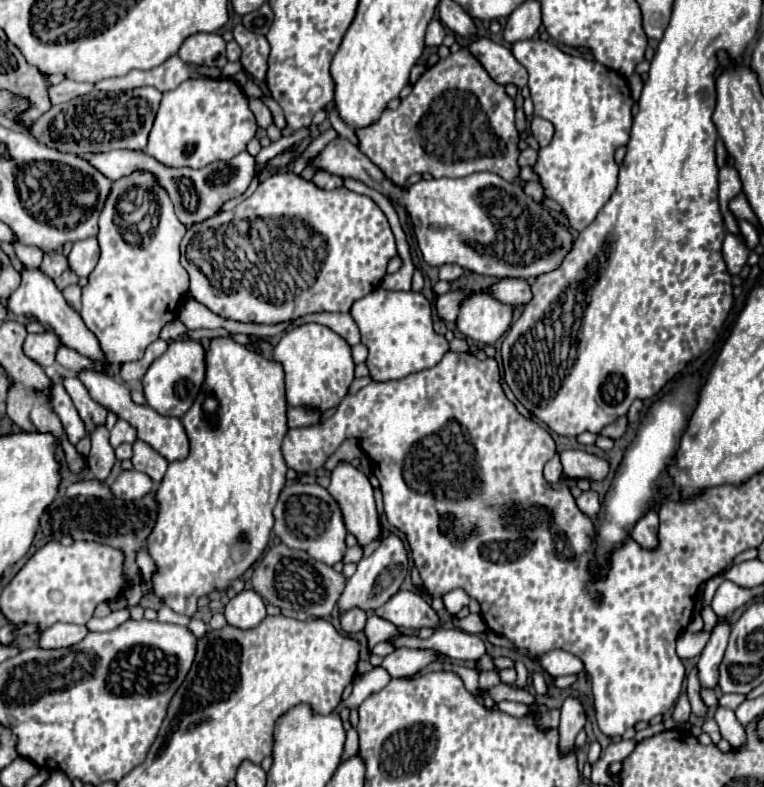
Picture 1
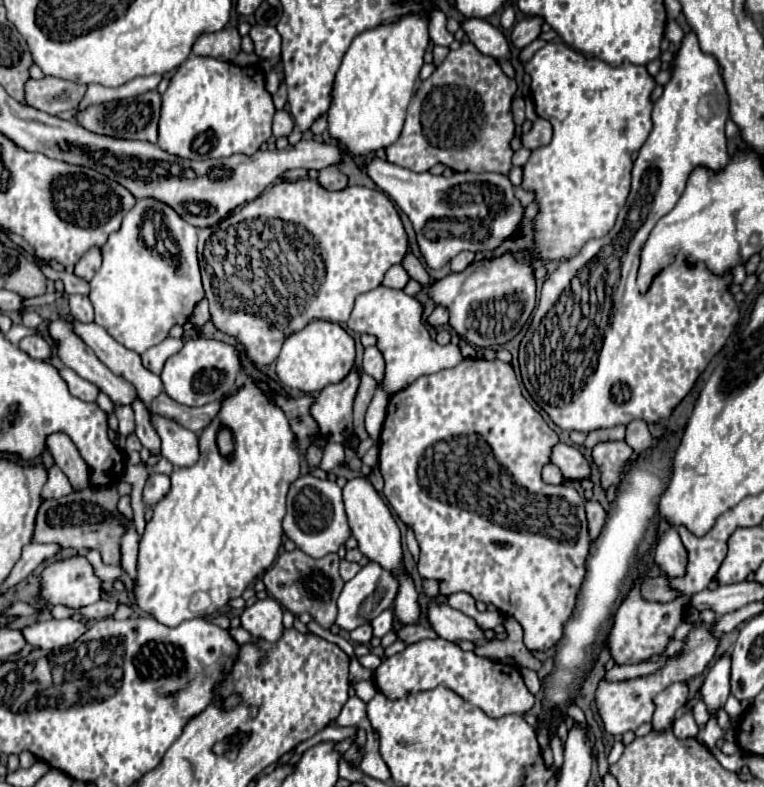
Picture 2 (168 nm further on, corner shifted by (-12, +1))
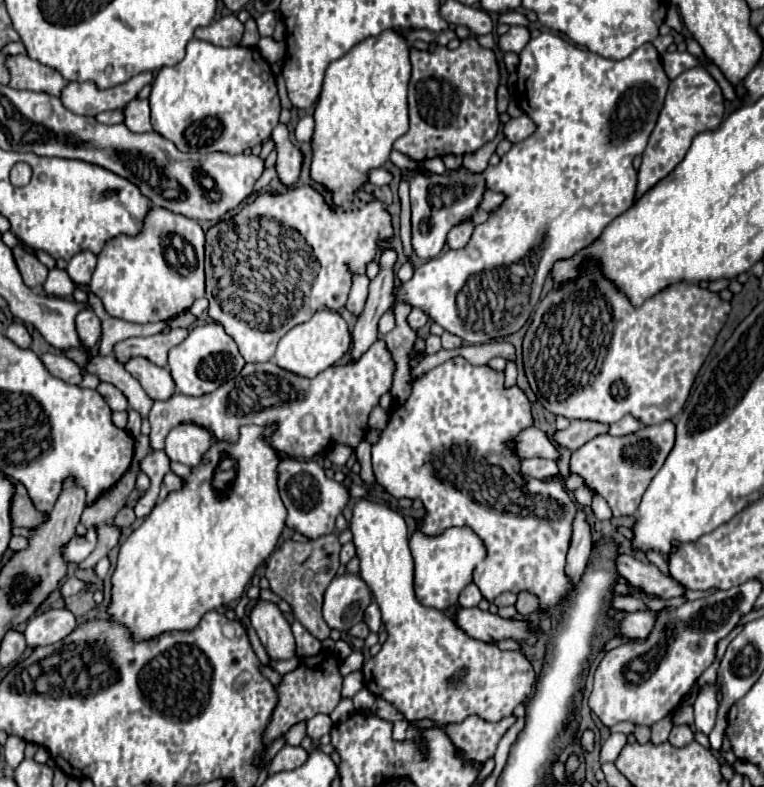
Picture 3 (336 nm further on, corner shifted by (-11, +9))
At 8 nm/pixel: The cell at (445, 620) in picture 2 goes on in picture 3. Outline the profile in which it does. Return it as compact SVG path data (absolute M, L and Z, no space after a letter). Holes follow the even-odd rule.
M479 607L455 609L453 621L463 633L481 641L497 641L497 639L523 641L525 639L525 643L533 645L537 637L537 633L533 633L525 621L503 619L499 615L491 615L489 611L481 611Z

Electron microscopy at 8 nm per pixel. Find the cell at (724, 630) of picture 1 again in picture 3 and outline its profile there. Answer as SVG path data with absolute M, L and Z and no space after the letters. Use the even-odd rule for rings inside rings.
M707 683L701 687L697 701L695 701L695 727L697 731L709 735L715 719L717 719L717 709L719 709L719 701L717 701L717 683Z

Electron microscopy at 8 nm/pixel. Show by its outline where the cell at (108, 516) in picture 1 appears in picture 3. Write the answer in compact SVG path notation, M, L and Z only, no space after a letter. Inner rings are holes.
M15 483L17 493L13 497L13 505L11 505L11 521L15 527L23 527L23 529L33 529L37 525L41 525L41 521L47 521L49 515L41 513L33 501L29 501L29 493L21 483Z

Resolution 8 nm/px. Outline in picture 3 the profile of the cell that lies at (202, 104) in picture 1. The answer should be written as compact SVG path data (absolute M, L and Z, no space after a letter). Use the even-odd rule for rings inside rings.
M191 39L187 43L187 55L181 63L173 67L163 67L149 95L151 103L151 123L153 129L165 139L173 141L181 151L197 151L197 153L245 153L257 143L263 143L271 137L273 127L279 123L279 95L275 77L271 73L269 63L261 57L257 47L217 47L207 41Z

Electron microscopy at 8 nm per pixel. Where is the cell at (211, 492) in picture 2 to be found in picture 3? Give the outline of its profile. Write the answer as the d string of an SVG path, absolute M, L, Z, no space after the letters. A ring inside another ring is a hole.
M277 423L263 425L263 427L259 427L259 425L243 425L239 429L237 441L217 441L217 439L213 439L213 443L211 443L209 451L205 453L205 457L201 459L201 463L191 469L189 477L183 477L183 487L173 491L173 493L169 493L161 503L157 503L153 507L151 515L121 545L117 567L115 567L115 573L113 573L113 599L111 599L109 613L111 613L111 617L115 621L125 623L133 631L137 641L157 637L157 635L161 635L165 631L193 629L207 611L239 599L241 593L245 591L249 579L253 577L253 571L273 553L273 549L275 549L275 545L279 541L279 535L281 535L281 531L285 527L285 517L287 517L287 511L285 511L285 505L283 505L283 501L279 497L279 487L277 487L277 477L279 477L277 465L281 463L281 457L279 457L279 453L271 445L271 435L275 431L277 431Z

